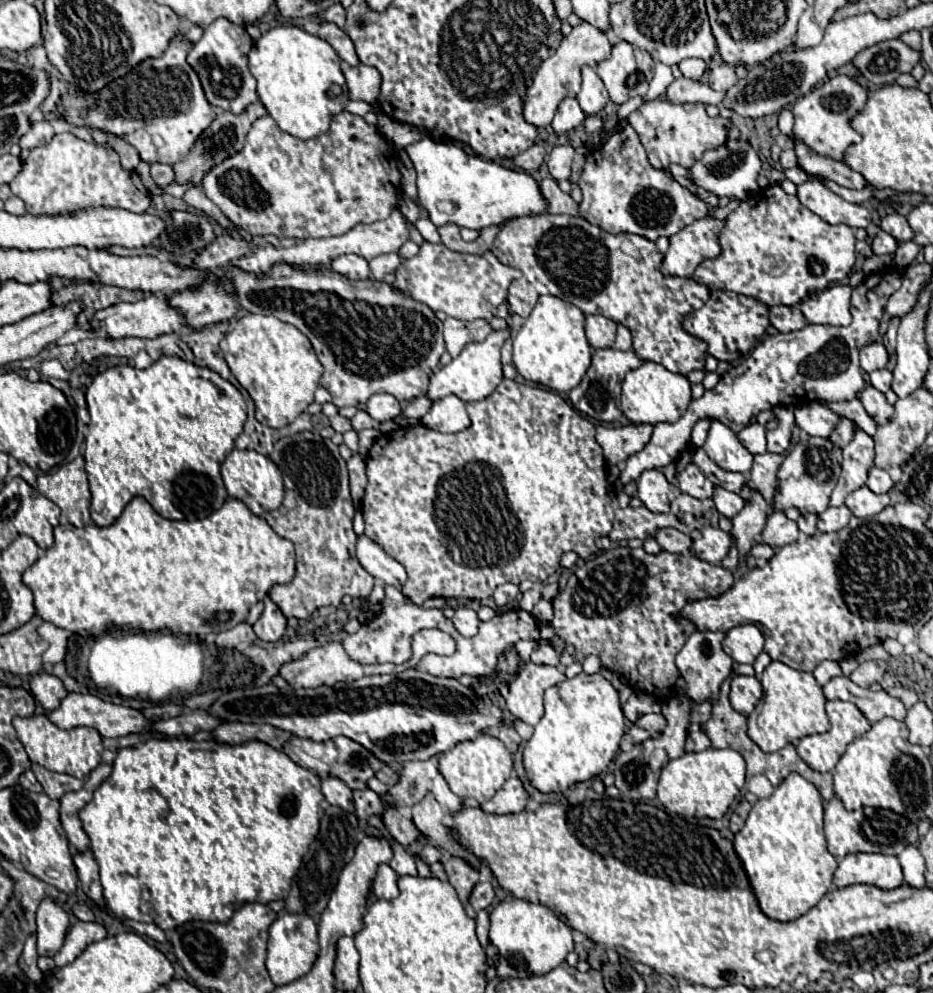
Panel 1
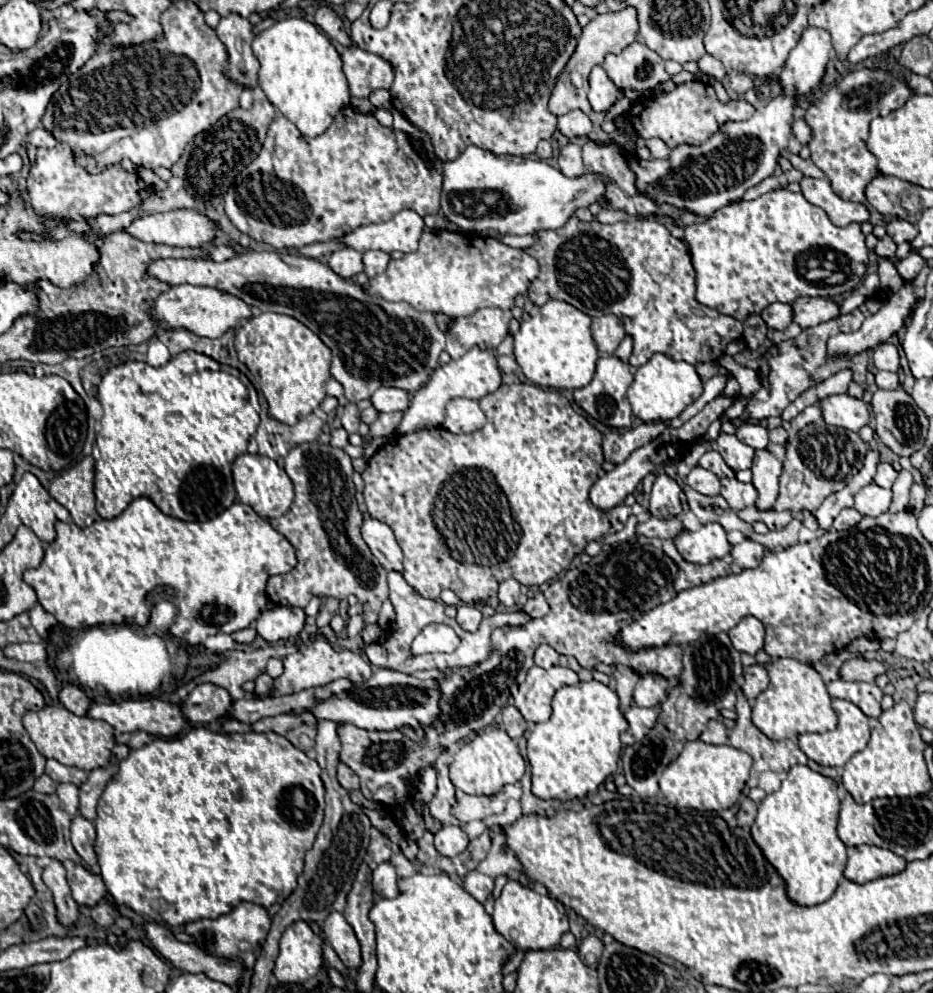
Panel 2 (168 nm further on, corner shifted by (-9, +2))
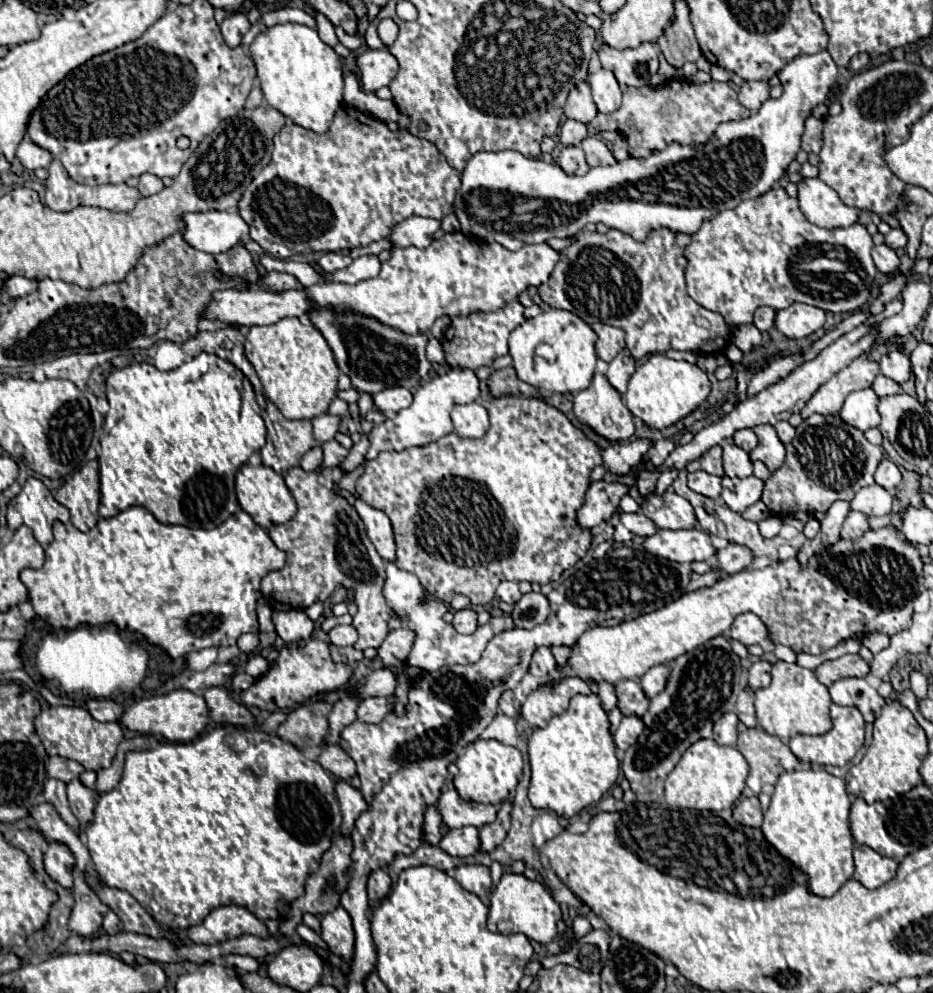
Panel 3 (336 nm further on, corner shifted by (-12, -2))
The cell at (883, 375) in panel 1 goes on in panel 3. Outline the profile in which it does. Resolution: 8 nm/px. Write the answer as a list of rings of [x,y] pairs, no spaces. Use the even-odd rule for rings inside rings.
[[[880,374],[880,376],[876,376],[876,380],[872,384],[872,390],[878,396],[892,396],[892,394],[898,394],[900,392],[900,386],[894,380],[890,380],[890,378],[886,378],[886,376]]]

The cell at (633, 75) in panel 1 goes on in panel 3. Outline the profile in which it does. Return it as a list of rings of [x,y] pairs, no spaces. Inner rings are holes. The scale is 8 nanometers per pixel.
[[[650,42],[628,50],[602,46],[598,56],[602,66],[614,72],[620,86],[646,86],[652,74],[658,72],[658,50]]]

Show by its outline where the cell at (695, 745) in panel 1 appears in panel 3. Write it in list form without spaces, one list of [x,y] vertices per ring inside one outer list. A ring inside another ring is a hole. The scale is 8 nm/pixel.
[[[734,712],[724,714],[716,724],[714,724],[714,734],[712,740],[722,744],[722,746],[736,746],[736,724],[738,718]]]

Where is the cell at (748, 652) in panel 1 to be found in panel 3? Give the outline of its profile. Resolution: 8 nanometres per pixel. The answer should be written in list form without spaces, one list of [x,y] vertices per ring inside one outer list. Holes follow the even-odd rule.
[[[746,612],[746,614],[740,614],[734,618],[734,624],[730,628],[730,638],[742,642],[744,646],[764,644],[764,640],[768,638],[768,630],[756,614]]]

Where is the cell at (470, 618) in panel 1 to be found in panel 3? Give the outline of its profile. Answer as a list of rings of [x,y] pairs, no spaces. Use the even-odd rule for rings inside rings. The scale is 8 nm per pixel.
[[[472,608],[458,610],[458,612],[454,612],[454,622],[452,624],[460,634],[474,634],[474,630],[478,628],[476,612]]]

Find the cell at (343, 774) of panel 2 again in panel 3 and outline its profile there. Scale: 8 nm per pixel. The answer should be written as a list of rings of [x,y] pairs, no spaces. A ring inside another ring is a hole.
[[[324,744],[318,762],[322,764],[324,770],[332,772],[340,780],[348,782],[352,776],[356,776],[356,764],[352,762],[352,758],[340,746]]]

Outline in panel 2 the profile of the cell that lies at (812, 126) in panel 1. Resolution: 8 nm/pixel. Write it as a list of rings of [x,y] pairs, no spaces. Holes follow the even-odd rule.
[[[861,68],[849,72],[839,86],[827,90],[825,96],[807,108],[805,120],[813,128],[813,140],[809,142],[811,160],[825,172],[837,196],[851,202],[865,202],[867,184],[881,174],[877,168],[877,158],[867,148],[869,122],[901,108],[913,94],[915,90],[907,80],[895,78],[887,70]]]

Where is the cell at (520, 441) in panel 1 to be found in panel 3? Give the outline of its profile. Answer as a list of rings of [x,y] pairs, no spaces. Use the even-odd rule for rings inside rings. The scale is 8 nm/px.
[[[500,396],[500,398],[492,398],[488,402],[486,410],[490,414],[490,430],[484,434],[484,438],[472,440],[472,438],[458,438],[456,434],[448,434],[448,436],[444,436],[436,442],[430,442],[426,446],[406,448],[402,452],[394,452],[394,450],[380,452],[374,460],[366,462],[366,470],[356,482],[356,492],[360,494],[360,498],[364,502],[368,502],[372,508],[386,512],[386,516],[390,518],[390,522],[394,526],[394,538],[396,538],[396,546],[398,546],[396,566],[400,570],[416,574],[420,584],[424,586],[424,590],[442,602],[450,602],[450,598],[454,594],[464,594],[470,598],[470,602],[474,606],[488,604],[494,598],[496,586],[502,580],[512,580],[512,582],[526,580],[526,582],[536,582],[540,586],[550,584],[550,582],[558,580],[564,570],[572,568],[580,558],[584,558],[584,554],[588,552],[588,548],[592,544],[590,530],[584,530],[576,522],[576,510],[580,510],[580,506],[584,506],[584,494],[590,486],[592,468],[602,464],[600,448],[580,428],[576,428],[566,418],[564,412],[560,412],[558,408],[554,408],[552,404],[548,404],[544,400],[524,398],[524,396]]]

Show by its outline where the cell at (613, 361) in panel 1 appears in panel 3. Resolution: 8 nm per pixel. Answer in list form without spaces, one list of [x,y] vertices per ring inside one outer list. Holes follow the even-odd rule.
[[[600,372],[592,384],[574,396],[574,414],[608,440],[626,440],[634,436],[630,410],[624,406],[620,392]]]

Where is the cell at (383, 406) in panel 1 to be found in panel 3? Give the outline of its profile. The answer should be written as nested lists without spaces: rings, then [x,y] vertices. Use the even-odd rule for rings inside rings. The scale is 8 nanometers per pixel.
[[[386,388],[378,394],[372,396],[374,404],[378,406],[380,412],[384,412],[386,416],[392,416],[404,408],[408,408],[412,404],[412,394],[406,388]]]

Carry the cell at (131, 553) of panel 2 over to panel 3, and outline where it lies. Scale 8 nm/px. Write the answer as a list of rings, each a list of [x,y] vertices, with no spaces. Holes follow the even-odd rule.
[[[132,506],[132,508],[120,512],[114,518],[102,518],[92,530],[88,531],[88,534],[80,532],[72,524],[54,522],[54,540],[46,548],[46,562],[44,562],[44,566],[40,570],[26,568],[20,574],[20,580],[28,588],[30,604],[34,606],[36,614],[42,620],[46,620],[48,624],[52,624],[54,628],[74,630],[80,624],[98,626],[98,624],[112,622],[112,624],[116,624],[122,630],[128,628],[128,630],[134,630],[134,632],[140,632],[142,636],[148,638],[148,642],[162,646],[172,658],[180,658],[180,656],[186,656],[190,652],[196,652],[196,650],[202,650],[202,648],[208,648],[208,646],[216,646],[218,648],[218,646],[236,644],[238,636],[244,634],[244,632],[256,632],[258,634],[256,600],[260,598],[260,580],[264,578],[264,574],[268,574],[272,570],[280,570],[280,566],[284,566],[284,562],[286,562],[286,554],[276,548],[276,544],[272,542],[272,538],[246,512],[238,512],[236,516],[228,518],[224,524],[220,524],[218,528],[212,528],[212,530],[204,530],[204,528],[192,530],[192,528],[186,528],[186,526],[162,524],[148,510],[144,510],[144,506]]]

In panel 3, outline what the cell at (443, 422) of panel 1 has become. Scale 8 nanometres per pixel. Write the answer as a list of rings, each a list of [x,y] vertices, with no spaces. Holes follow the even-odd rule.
[[[458,404],[452,410],[454,432],[462,438],[482,438],[488,430],[488,412],[482,404]]]

